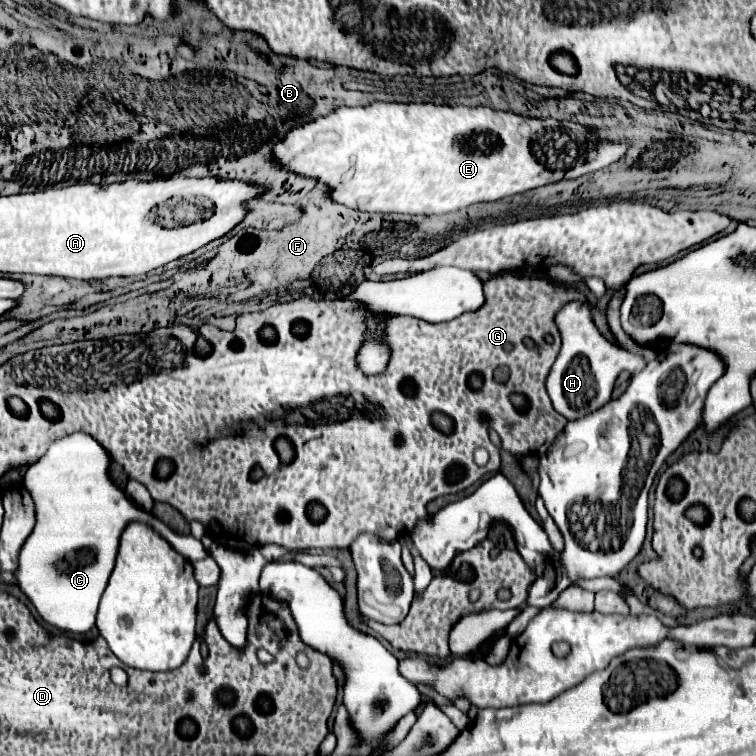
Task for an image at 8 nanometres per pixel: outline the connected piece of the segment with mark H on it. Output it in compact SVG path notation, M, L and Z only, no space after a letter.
M568 272L566 276L568 276L566 280L572 280L574 284L584 282L588 292L586 292L586 300L568 302L554 316L554 322L562 336L562 348L560 348L560 354L548 374L546 390L548 390L548 396L550 396L556 412L566 416L568 420L576 420L578 416L586 416L588 412L602 408L612 398L614 380L618 378L618 374L624 368L640 368L642 370L646 366L646 362L644 362L644 358L630 354L628 350L608 342L596 328L590 308L592 308L594 300L598 300L606 294L604 282L596 280L596 278L582 280L580 276L572 274L572 272Z

